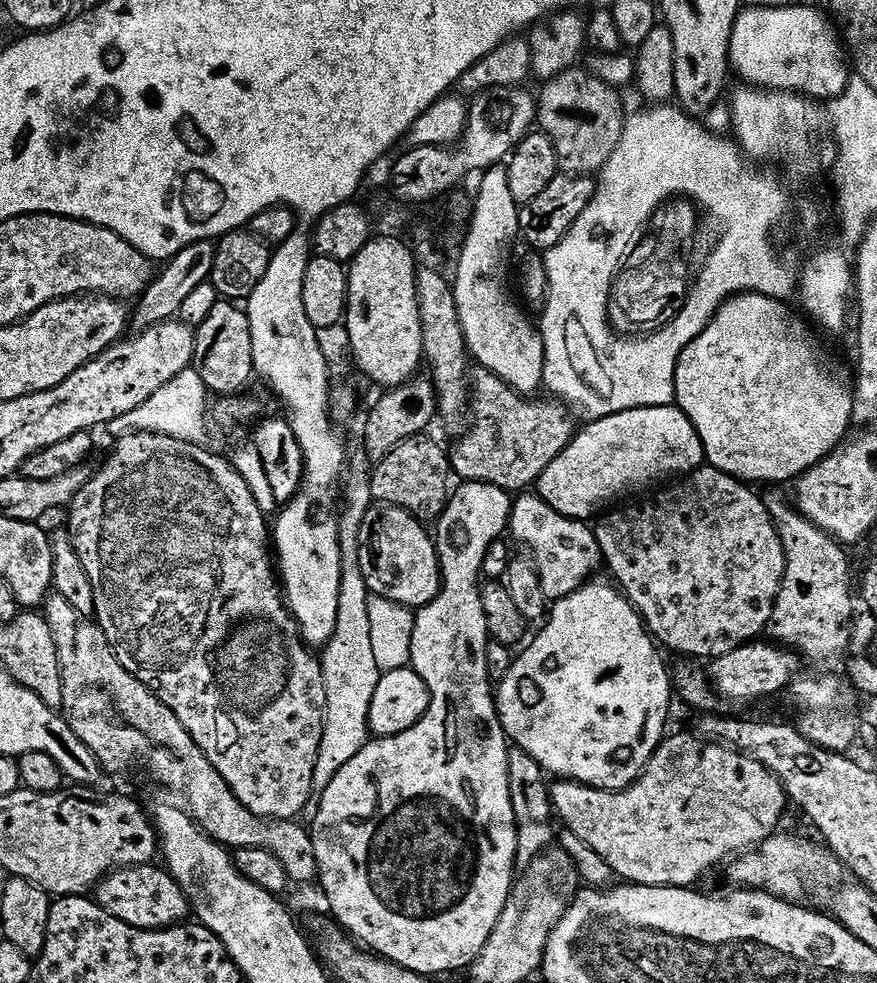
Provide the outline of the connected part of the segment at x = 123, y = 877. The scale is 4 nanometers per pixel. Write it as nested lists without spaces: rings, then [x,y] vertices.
[[[155,863],[137,864],[131,868],[117,868],[115,872],[104,877],[94,889],[94,897],[100,903],[101,913],[107,914],[111,919],[121,920],[135,928],[147,928],[159,930],[179,925],[187,921],[190,916],[190,905],[184,896],[178,882],[172,877],[172,873],[163,867],[155,868]]]

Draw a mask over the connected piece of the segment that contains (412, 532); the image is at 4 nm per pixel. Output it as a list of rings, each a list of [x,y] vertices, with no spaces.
[[[385,503],[372,506],[359,523],[360,561],[369,593],[409,610],[434,602],[442,581],[436,542],[429,529],[405,509]]]

